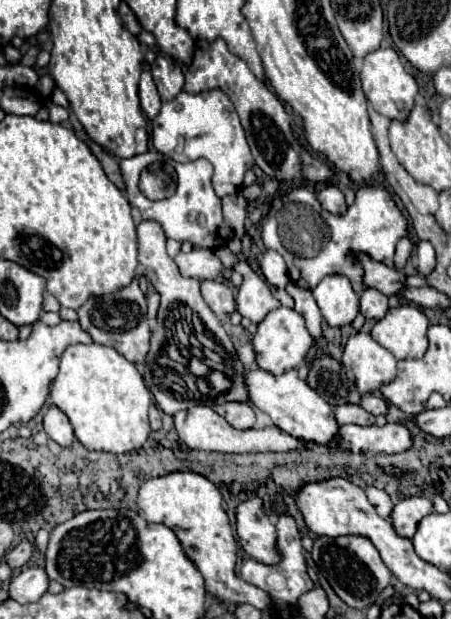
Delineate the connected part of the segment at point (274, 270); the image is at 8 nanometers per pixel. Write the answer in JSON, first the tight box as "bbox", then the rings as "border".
{"bbox":[261,251,289,287],"border":[[[265,251],[263,259],[261,259],[261,271],[263,271],[265,279],[275,287],[285,287],[289,283],[285,261],[277,251]]]}

